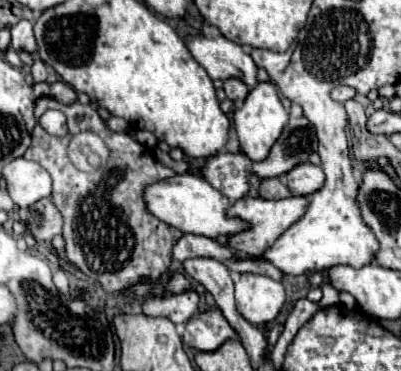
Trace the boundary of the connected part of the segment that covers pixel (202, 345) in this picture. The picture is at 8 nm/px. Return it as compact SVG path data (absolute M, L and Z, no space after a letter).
M209 309L187 321L183 341L197 351L215 351L227 339L237 337L219 309Z

